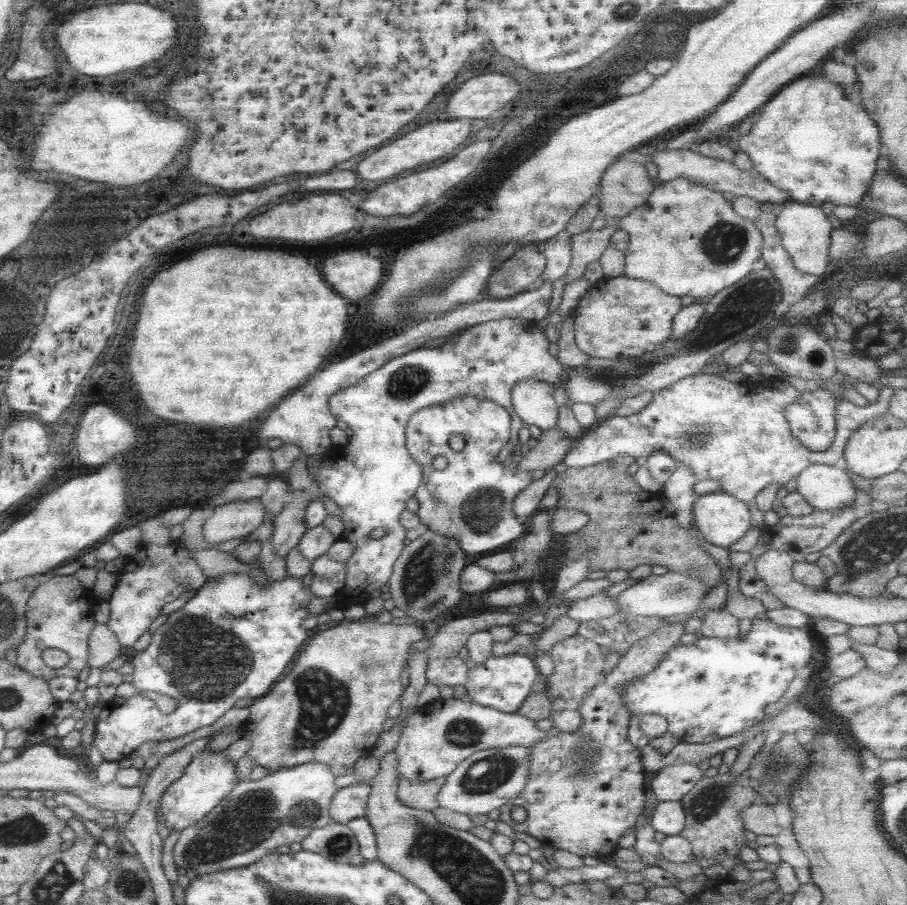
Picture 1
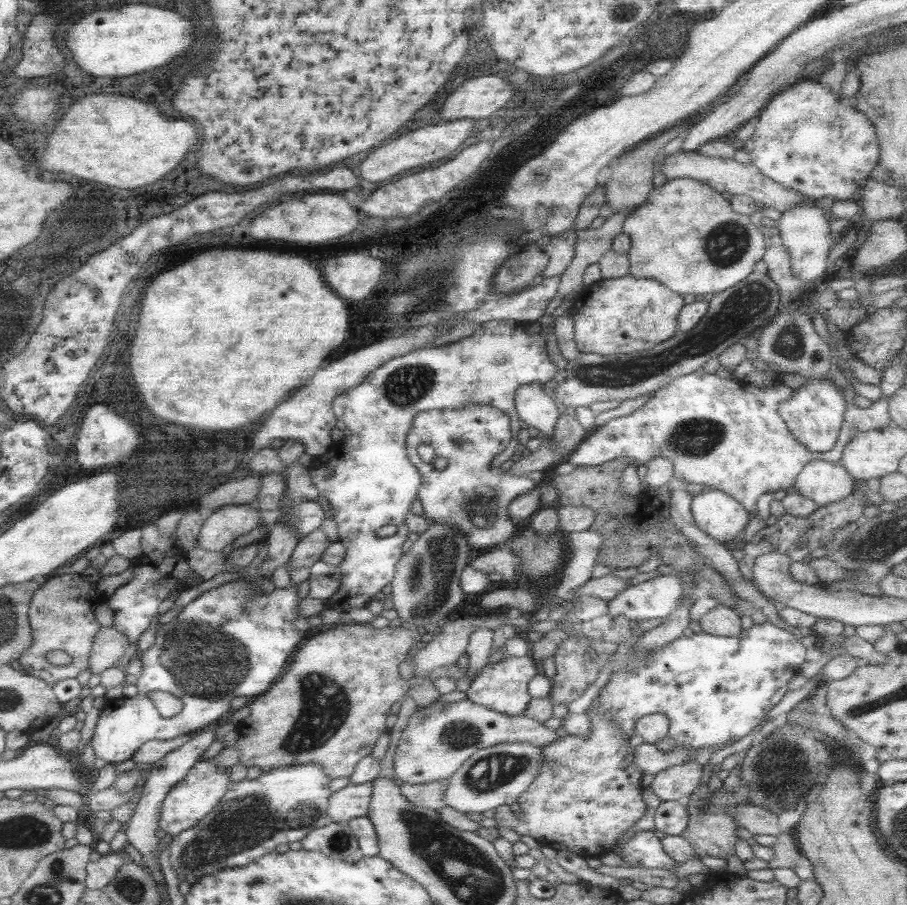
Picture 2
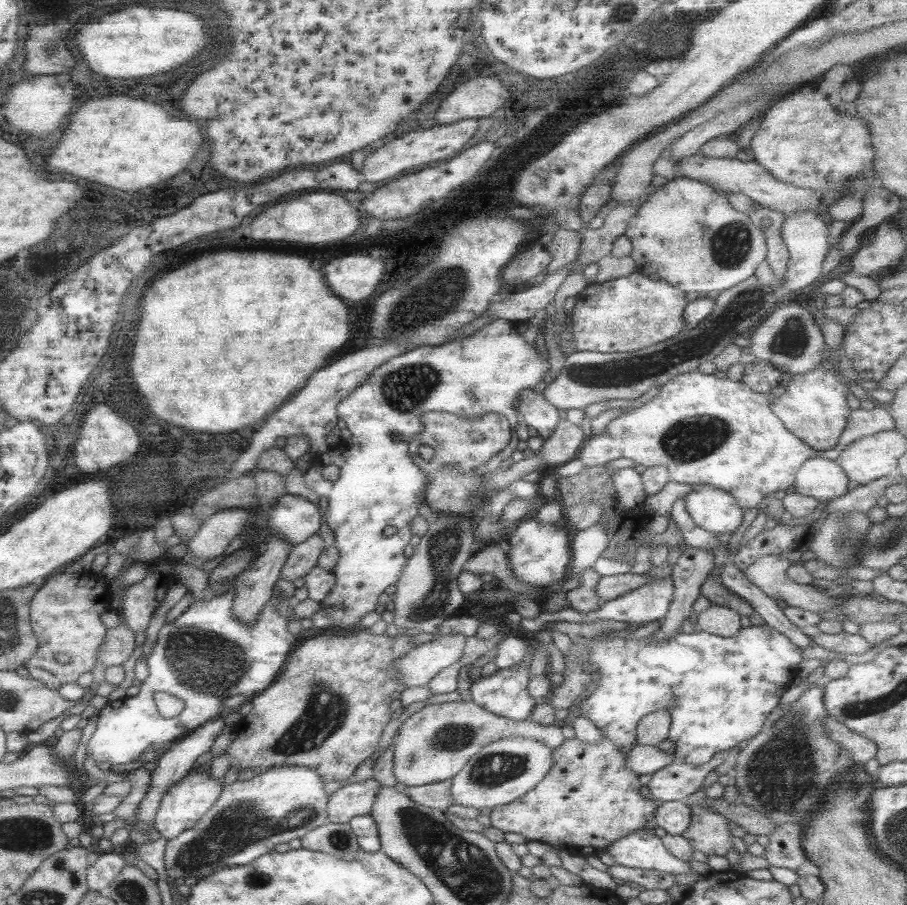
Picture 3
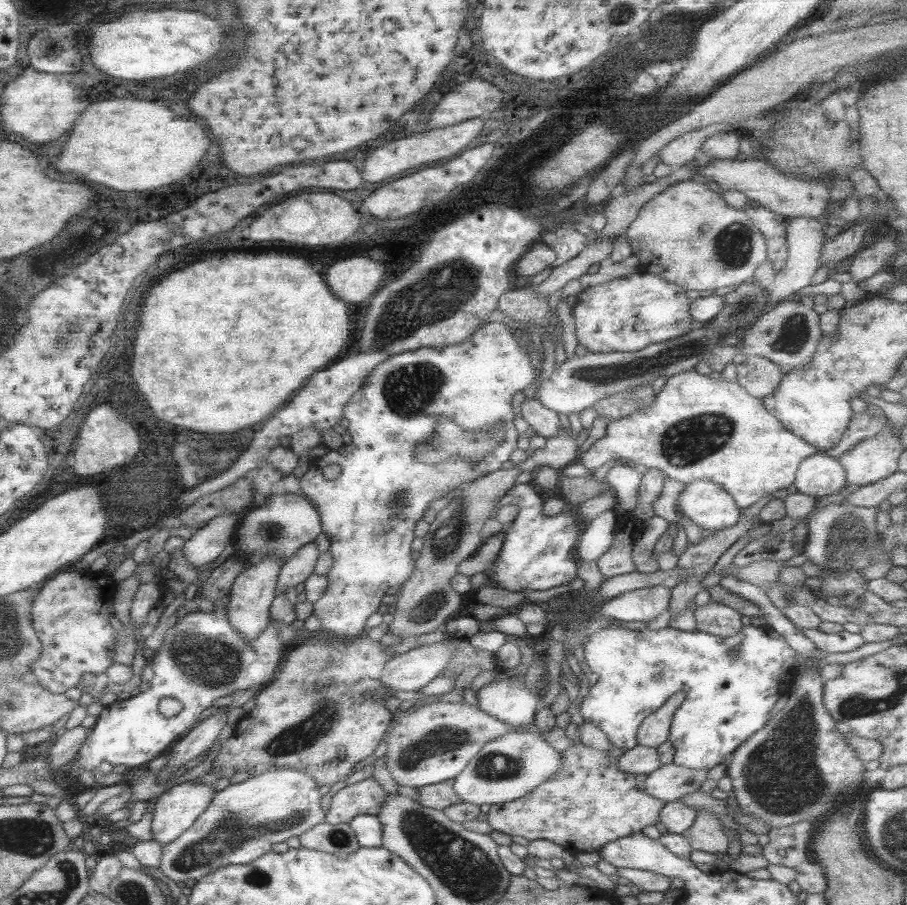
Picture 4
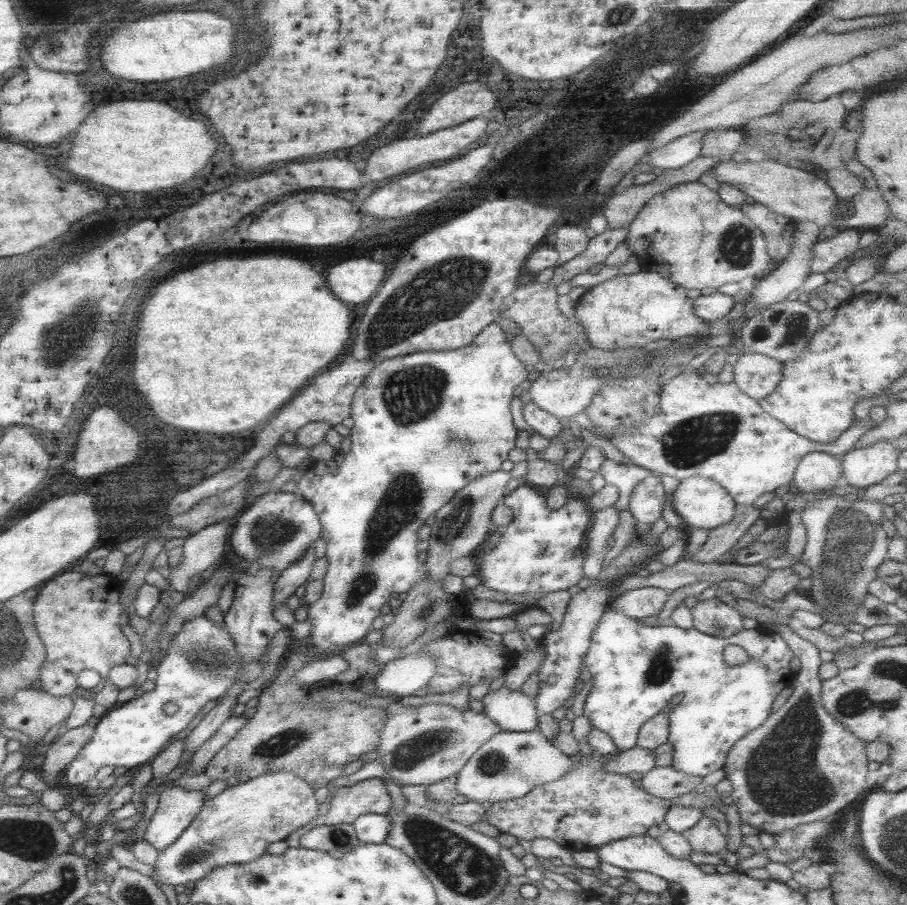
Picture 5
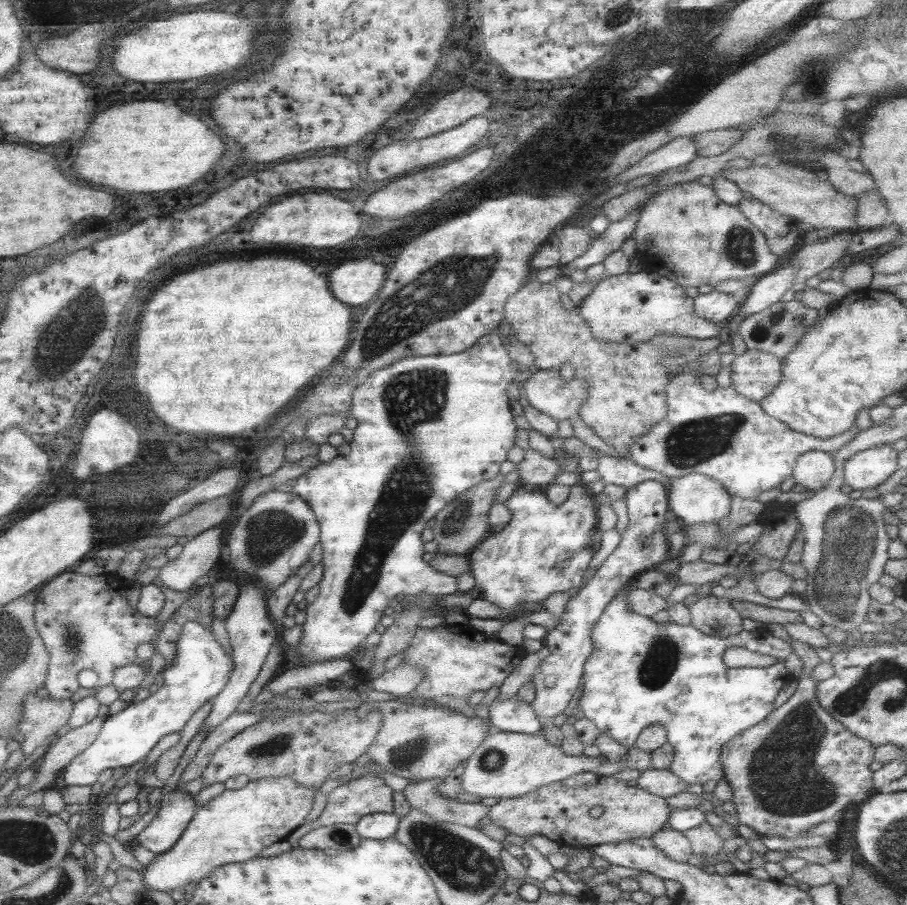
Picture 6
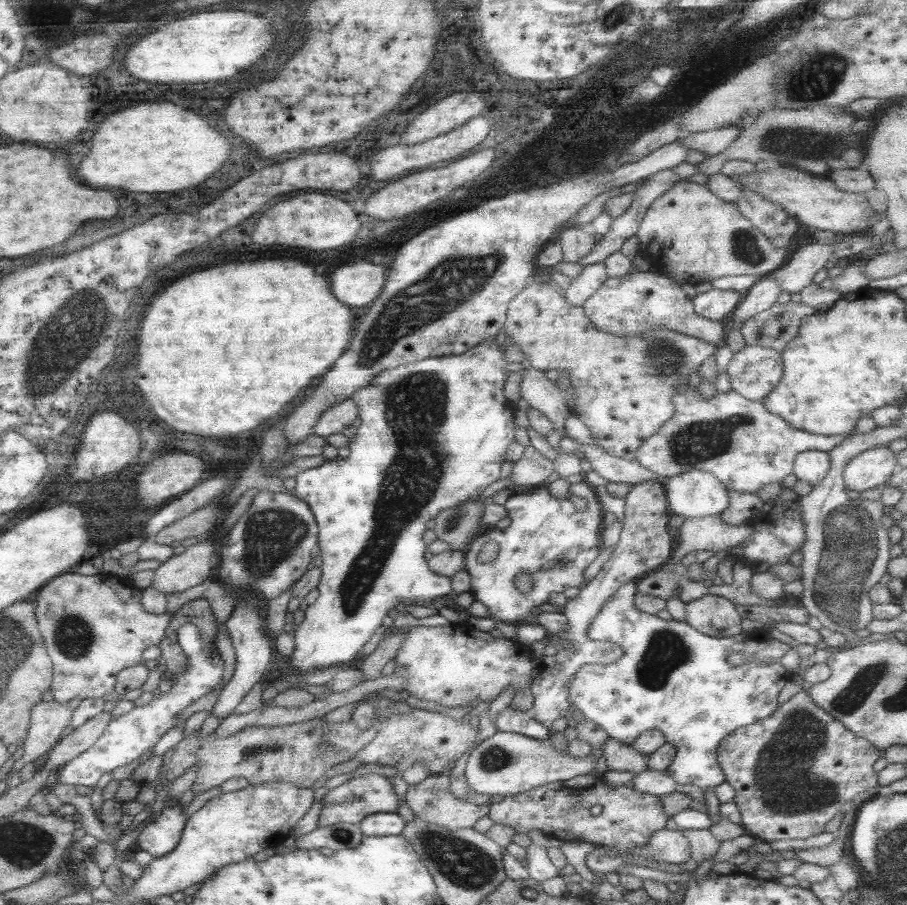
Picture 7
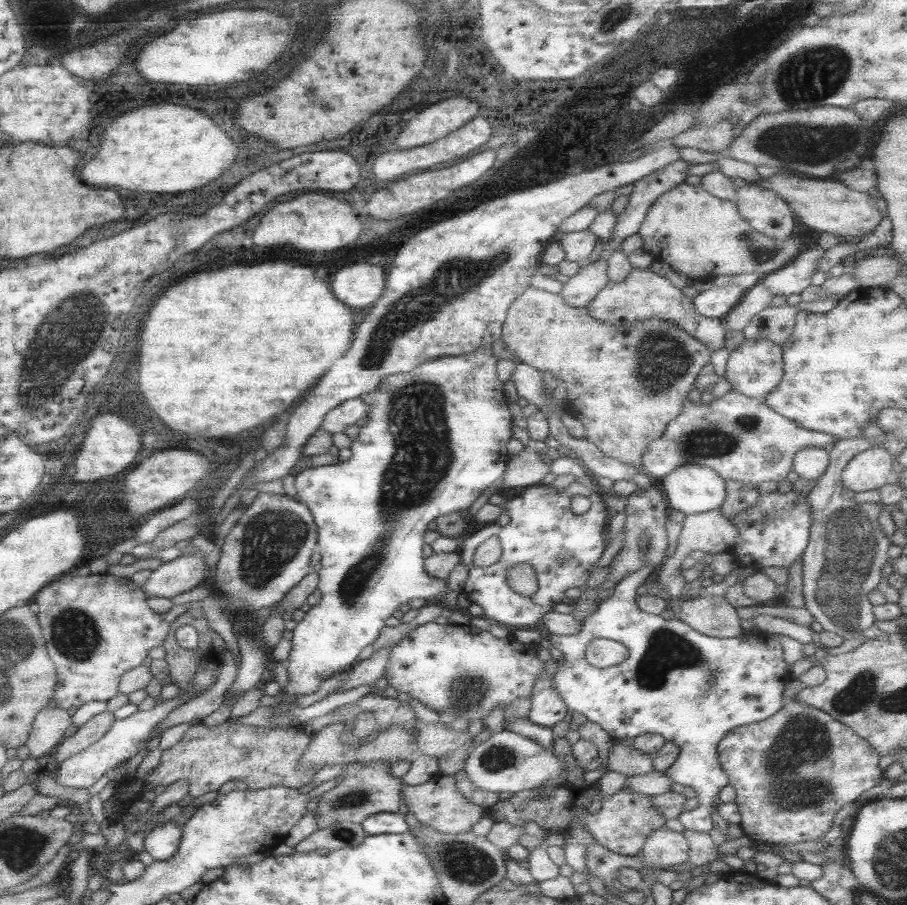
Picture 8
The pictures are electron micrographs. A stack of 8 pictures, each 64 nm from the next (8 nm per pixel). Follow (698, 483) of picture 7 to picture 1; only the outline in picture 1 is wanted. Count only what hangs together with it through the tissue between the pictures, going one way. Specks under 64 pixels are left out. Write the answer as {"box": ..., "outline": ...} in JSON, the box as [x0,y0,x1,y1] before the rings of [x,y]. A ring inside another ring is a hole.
{"box":[692,491,751,549],"outline":[[[717,491],[696,497],[692,520],[707,542],[727,549],[750,529],[751,517],[745,502]]]}

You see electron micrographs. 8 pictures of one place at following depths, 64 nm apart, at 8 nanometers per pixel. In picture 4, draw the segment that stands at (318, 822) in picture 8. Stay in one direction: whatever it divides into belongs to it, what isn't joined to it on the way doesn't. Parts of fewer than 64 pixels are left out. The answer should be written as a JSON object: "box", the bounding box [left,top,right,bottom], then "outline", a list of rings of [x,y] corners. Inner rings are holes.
{"box":[324,778,386,824],"outline":[[[367,778],[345,786],[333,794],[324,820],[327,824],[347,823],[357,815],[375,815],[384,802],[386,792],[373,779]]]}

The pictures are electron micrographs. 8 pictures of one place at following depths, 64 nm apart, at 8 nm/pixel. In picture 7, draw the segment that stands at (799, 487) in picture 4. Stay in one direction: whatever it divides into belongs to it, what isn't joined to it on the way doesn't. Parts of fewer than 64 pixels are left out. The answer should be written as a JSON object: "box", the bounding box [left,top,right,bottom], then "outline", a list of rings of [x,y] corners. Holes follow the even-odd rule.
{"box":[790,450,829,486],"outline":[[[805,450],[796,454],[790,473],[799,482],[807,482],[815,486],[827,474],[829,466],[828,452]]]}

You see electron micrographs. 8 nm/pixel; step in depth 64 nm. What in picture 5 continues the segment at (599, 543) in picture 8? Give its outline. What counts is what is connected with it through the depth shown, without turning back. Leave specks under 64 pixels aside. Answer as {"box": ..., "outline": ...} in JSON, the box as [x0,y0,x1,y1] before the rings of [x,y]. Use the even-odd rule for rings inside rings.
{"box":[473,484,592,602],"outline":[[[523,484],[503,497],[501,504],[511,509],[511,522],[489,550],[482,547],[473,553],[479,584],[499,592],[503,596],[499,602],[508,602],[506,598],[523,593],[539,598],[539,594],[565,590],[583,577],[585,533],[592,519],[585,499],[569,497],[561,508],[549,510],[544,493]]]}

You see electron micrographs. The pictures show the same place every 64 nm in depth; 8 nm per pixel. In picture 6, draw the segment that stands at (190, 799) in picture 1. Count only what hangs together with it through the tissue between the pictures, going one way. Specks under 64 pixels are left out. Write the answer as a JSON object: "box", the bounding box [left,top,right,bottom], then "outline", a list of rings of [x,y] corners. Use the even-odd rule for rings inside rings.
{"box":[133,790,195,855],"outline":[[[171,790],[163,794],[155,816],[133,842],[147,848],[154,855],[171,848],[185,826],[195,814],[194,798],[184,794],[184,790]]]}

